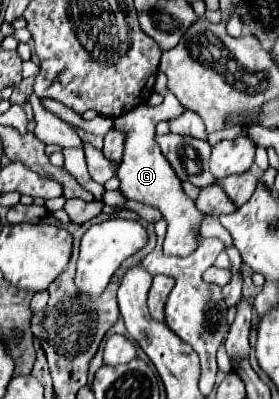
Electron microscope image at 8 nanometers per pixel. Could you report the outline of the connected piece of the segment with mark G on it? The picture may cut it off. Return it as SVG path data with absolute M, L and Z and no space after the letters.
M173 92L165 94L163 104L159 106L149 106L149 104L139 104L137 108L129 110L125 116L115 118L113 128L125 134L125 146L123 146L123 166L117 170L119 178L119 190L127 200L137 200L149 206L155 206L161 210L163 218L169 222L167 236L163 242L163 252L167 256L189 256L197 248L197 234L199 234L199 224L203 220L203 214L195 208L193 200L185 196L181 188L181 180L173 172L169 162L163 162L159 144L155 142L155 126L159 122L169 122L177 116L181 116L183 106L181 102L173 96Z

